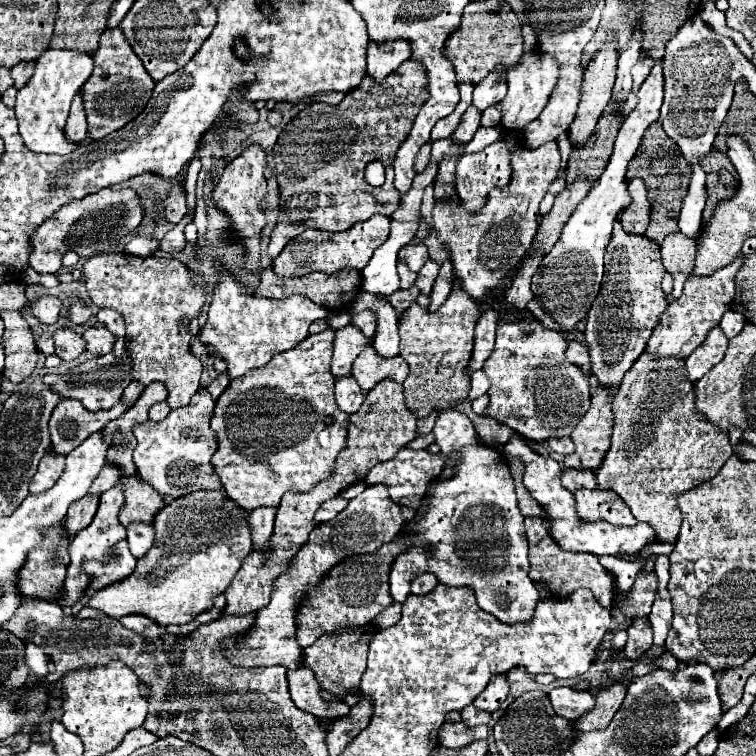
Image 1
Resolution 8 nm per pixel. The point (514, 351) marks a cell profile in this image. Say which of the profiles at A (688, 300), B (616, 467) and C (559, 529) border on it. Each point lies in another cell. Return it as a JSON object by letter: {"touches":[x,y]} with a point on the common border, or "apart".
{"A":"apart","B":"apart","C":{"touches":[522,436]}}

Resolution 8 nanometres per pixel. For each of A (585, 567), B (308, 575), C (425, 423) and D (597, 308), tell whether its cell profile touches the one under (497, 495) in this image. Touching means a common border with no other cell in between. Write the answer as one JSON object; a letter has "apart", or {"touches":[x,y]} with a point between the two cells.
{"A":{"touches":[528,549]},"B":{"touches":[405,526]},"C":{"touches":[436,421]},"D":"apart"}

